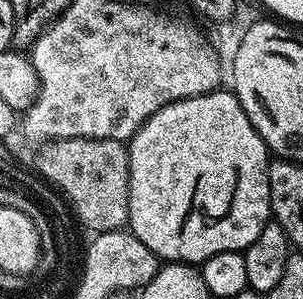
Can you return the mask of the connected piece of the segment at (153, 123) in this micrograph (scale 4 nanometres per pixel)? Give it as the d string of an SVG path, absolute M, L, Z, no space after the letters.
M214 91L204 93L191 99L183 99L155 111L147 123L128 142L129 150L129 223L128 228L159 259L169 263L200 263L211 259L211 255L219 255L223 251L240 253L255 239L259 239L259 231L270 224L269 208L269 162L271 154L264 139L255 131L251 119L247 119L247 111L239 103L236 93L232 91Z

